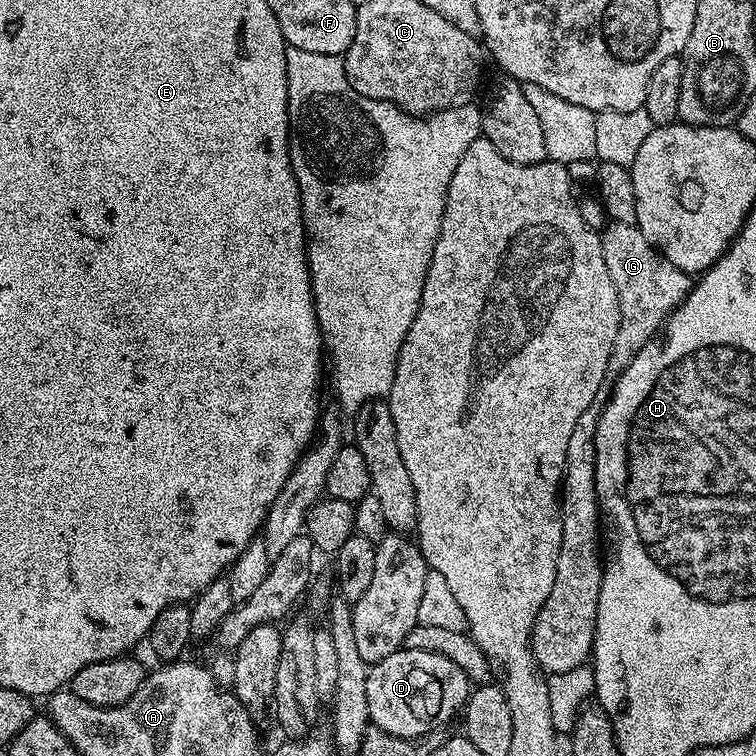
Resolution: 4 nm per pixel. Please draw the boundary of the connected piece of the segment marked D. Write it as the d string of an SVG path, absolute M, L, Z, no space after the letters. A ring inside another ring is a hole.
M404 648L390 654L382 662L371 665L366 682L368 719L375 727L401 738L419 738L437 726L444 726L452 715L459 713L468 699L468 675L450 658L430 654L426 650Z

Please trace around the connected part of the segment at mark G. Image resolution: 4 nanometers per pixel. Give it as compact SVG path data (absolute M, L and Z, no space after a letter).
M609 223L607 227L600 237L602 258L606 258L606 270L610 270L610 282L614 282L620 307L618 334L614 334L608 371L619 374L638 350L642 350L642 346L664 327L672 311L688 296L694 280L664 257L635 224Z

